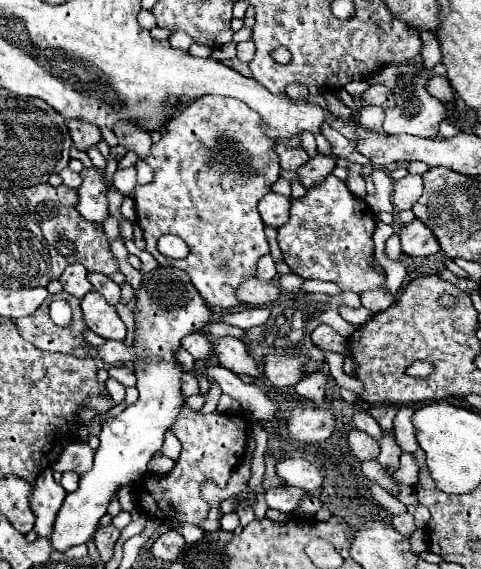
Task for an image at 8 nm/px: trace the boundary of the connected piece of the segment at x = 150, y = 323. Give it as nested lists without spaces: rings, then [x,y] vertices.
[[[158,266],[156,270],[142,274],[142,286],[136,290],[134,312],[134,348],[138,360],[132,364],[140,396],[136,404],[128,406],[122,414],[108,418],[102,424],[94,468],[80,476],[80,486],[74,492],[66,494],[66,500],[56,516],[50,536],[54,550],[66,552],[72,546],[88,542],[96,532],[100,518],[108,510],[114,488],[132,484],[146,474],[148,462],[162,448],[165,433],[184,406],[180,383],[182,367],[176,360],[180,340],[192,332],[202,330],[210,322],[210,314],[210,306],[188,280],[188,274],[184,270]]]

